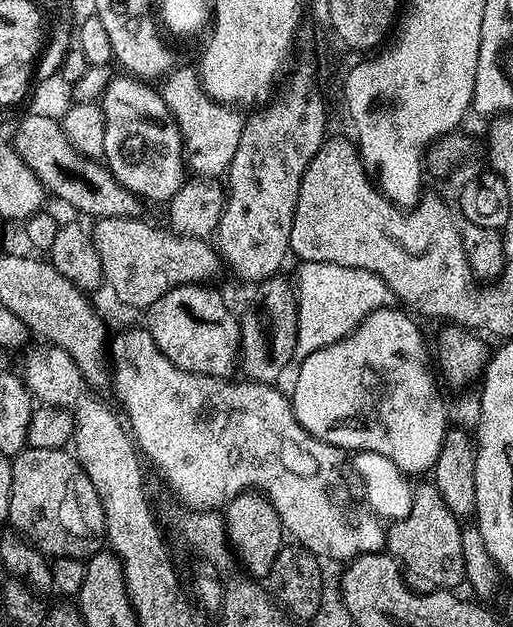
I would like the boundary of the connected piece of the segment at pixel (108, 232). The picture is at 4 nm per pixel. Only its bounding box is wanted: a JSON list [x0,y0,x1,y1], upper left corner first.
[89,216,221,310]

